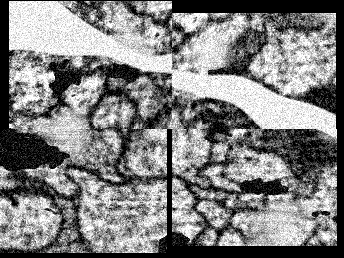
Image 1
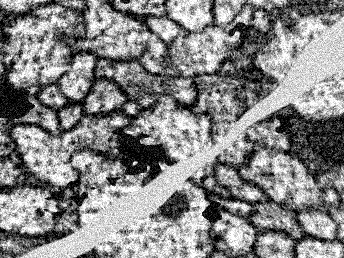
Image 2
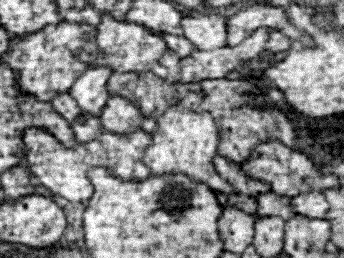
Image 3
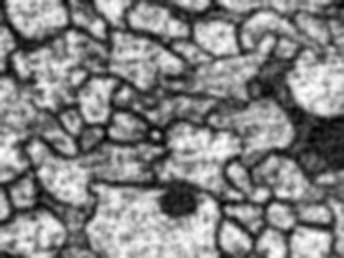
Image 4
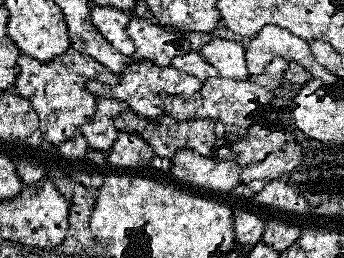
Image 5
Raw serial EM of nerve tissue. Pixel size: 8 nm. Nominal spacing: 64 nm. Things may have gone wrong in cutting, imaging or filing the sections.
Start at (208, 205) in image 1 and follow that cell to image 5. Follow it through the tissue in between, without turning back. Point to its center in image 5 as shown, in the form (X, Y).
(248, 229)

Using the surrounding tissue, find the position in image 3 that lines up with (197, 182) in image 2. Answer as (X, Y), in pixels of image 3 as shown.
(196, 173)

